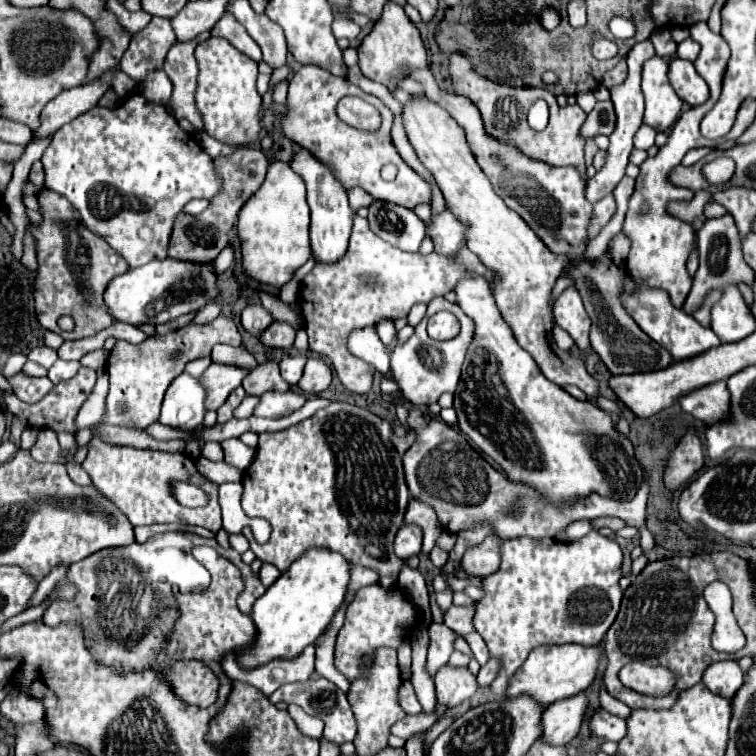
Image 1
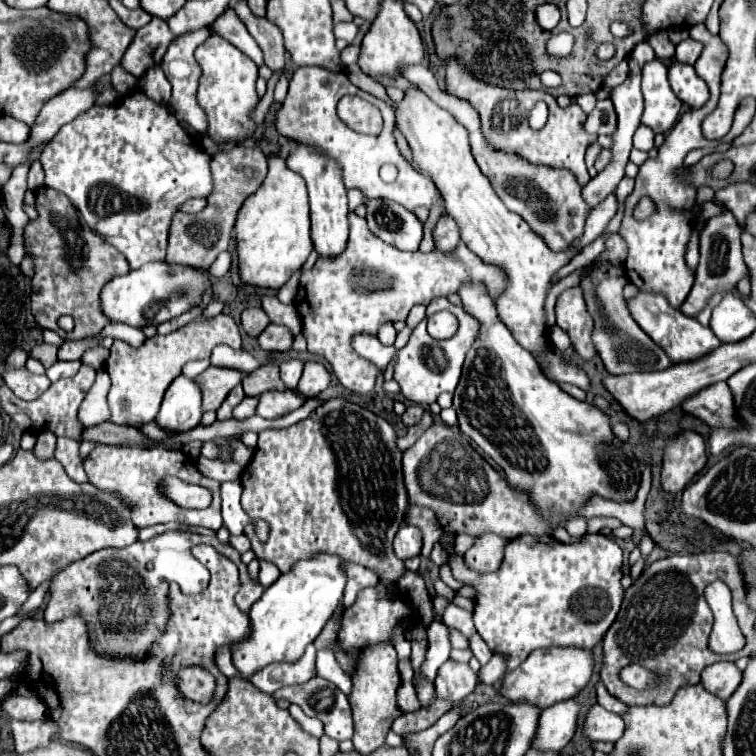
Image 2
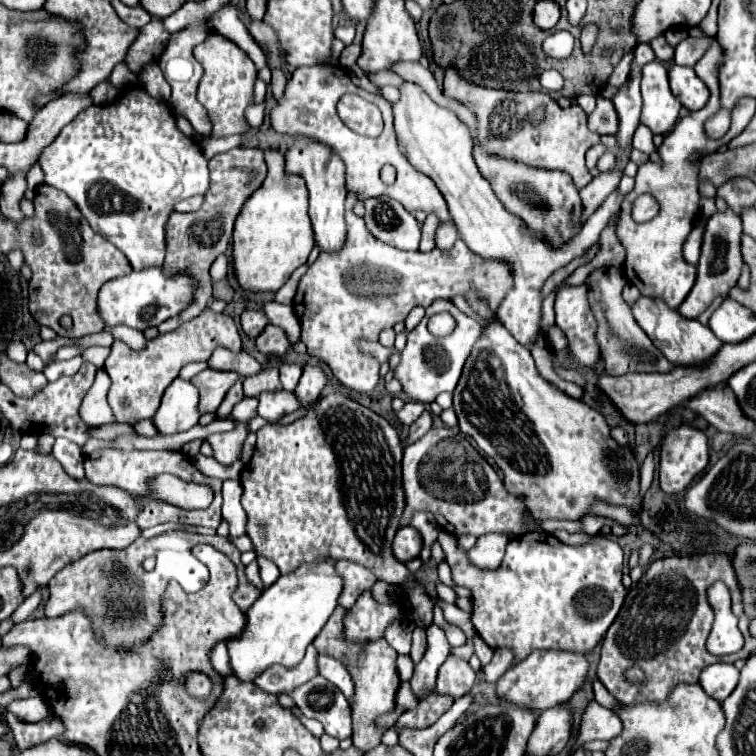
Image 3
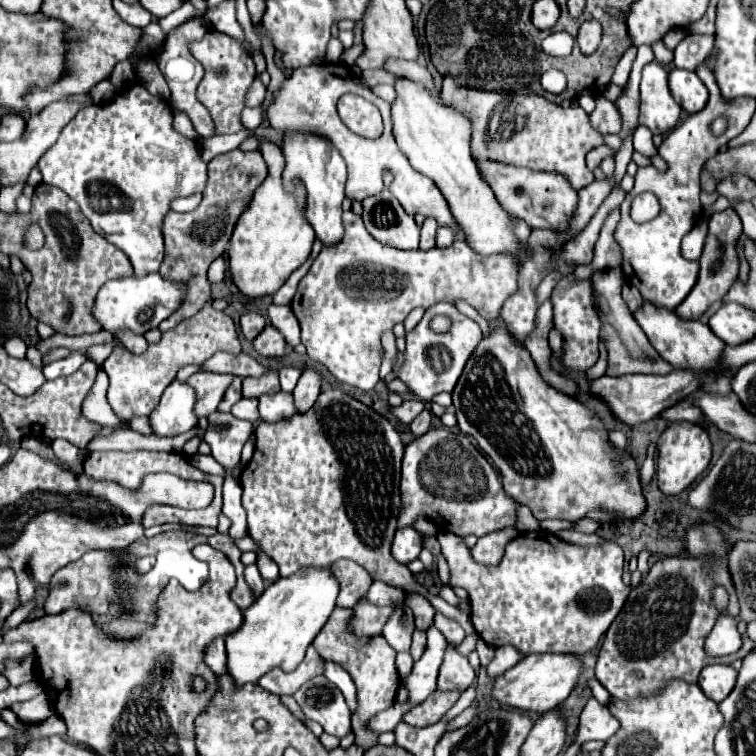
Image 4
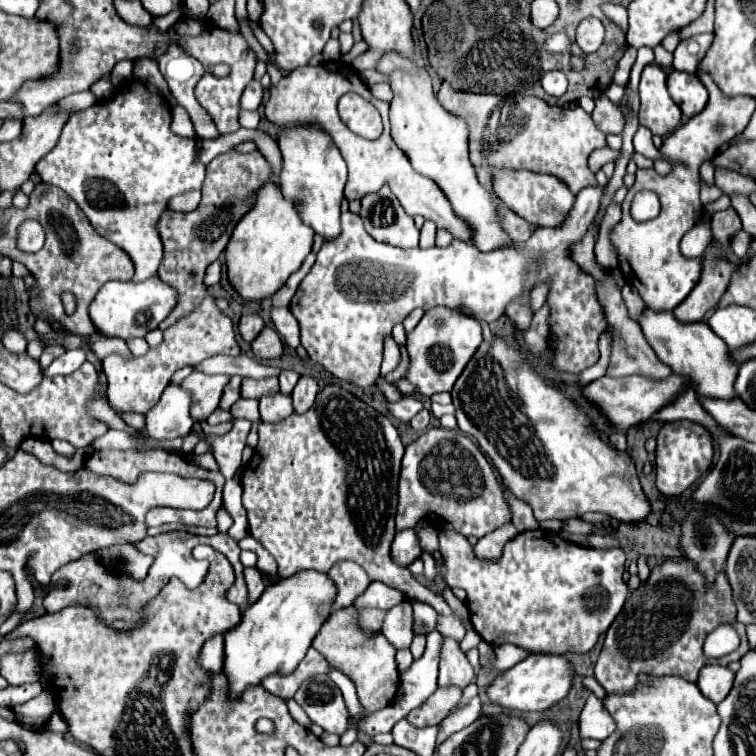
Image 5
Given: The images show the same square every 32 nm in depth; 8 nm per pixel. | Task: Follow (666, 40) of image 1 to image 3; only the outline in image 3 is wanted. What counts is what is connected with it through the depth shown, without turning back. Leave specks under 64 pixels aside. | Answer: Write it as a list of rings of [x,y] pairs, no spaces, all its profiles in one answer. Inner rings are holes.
[[[662,34],[662,36],[656,36],[656,40],[652,40],[650,46],[652,46],[654,54],[656,54],[656,60],[662,60],[662,62],[666,62],[666,64],[672,62],[672,52],[674,52],[674,48],[666,42],[664,34]]]

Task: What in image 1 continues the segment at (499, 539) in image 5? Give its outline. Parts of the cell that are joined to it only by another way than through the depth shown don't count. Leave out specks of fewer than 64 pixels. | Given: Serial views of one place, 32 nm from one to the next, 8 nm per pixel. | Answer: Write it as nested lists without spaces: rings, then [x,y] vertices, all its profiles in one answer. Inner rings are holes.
[[[488,538],[484,544],[480,544],[474,550],[468,550],[462,558],[462,570],[468,576],[490,576],[500,566],[500,550],[498,540]]]

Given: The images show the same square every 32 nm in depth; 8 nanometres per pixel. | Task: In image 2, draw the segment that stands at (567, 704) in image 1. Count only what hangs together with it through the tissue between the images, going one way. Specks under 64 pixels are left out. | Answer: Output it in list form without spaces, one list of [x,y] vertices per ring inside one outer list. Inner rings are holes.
[[[578,698],[556,702],[554,706],[544,708],[540,714],[540,730],[534,738],[534,746],[556,750],[564,748],[576,734],[580,708],[582,702]]]

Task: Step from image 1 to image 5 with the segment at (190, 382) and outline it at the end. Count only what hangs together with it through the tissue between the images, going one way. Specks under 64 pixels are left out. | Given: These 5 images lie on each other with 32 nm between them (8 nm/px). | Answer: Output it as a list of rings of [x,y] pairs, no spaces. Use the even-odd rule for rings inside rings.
[[[170,384],[162,392],[160,402],[146,414],[148,436],[154,440],[172,440],[186,436],[194,426],[190,406],[192,394],[178,384]]]

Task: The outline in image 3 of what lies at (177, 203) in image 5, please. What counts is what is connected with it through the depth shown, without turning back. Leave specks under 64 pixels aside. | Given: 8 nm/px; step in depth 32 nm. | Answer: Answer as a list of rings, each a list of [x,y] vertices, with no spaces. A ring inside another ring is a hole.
[[[192,196],[192,198],[186,198],[186,200],[178,202],[178,204],[174,206],[174,210],[178,210],[178,212],[196,212],[196,210],[200,208],[202,200],[204,200],[202,196]]]

